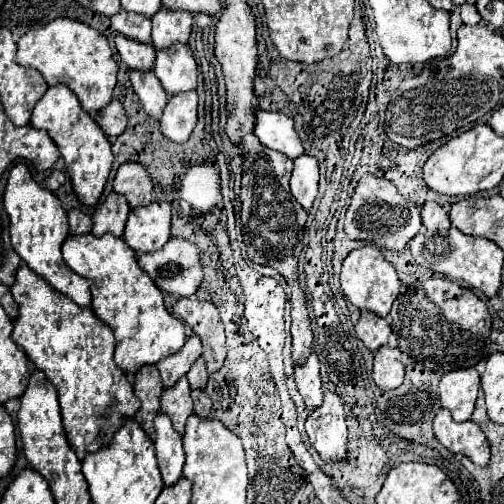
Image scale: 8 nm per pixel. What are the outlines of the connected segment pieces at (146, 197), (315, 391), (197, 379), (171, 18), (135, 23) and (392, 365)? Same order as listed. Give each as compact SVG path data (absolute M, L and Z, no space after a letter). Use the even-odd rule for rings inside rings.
M138 162L122 164L114 178L114 192L126 196L130 208L150 204L152 202L152 180L146 168Z
M316 352L310 354L310 358L306 360L306 366L296 366L296 374L294 374L298 392L304 398L304 404L308 410L318 408L324 402L324 394L322 394L322 378L320 378L320 362Z
M198 358L192 366L192 370L188 372L188 382L190 382L190 388L192 390L204 390L206 388L206 382L208 382L208 372L206 372L206 366L204 366L204 358Z
M162 6L152 18L152 44L170 46L170 42L188 42L192 30L192 14Z
M120 10L110 18L110 22L116 32L138 42L150 42L150 18L128 10Z
M382 346L374 354L374 384L380 390L394 390L402 384L402 352L398 348Z

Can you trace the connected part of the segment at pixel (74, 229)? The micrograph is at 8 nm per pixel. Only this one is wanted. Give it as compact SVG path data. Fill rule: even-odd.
M70 210L68 212L68 224L70 224L70 234L72 236L82 236L88 234L92 228L92 220L88 214L80 212L80 210Z

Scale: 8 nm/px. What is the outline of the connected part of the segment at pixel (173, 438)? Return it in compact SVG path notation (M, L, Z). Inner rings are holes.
M158 414L154 426L156 426L154 446L162 480L166 486L174 486L182 478L182 466L184 466L182 436L172 428L172 422L170 418L166 418L166 414Z

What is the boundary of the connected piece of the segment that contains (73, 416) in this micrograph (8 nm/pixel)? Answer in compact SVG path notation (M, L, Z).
M26 264L20 266L10 290L20 306L20 316L18 322L14 322L12 332L14 342L24 348L30 362L42 370L46 380L58 390L68 444L78 460L106 448L124 420L134 418L140 408L130 380L112 360L116 346L112 330L96 318L90 308L80 308L72 298L54 290L44 278L30 272Z

